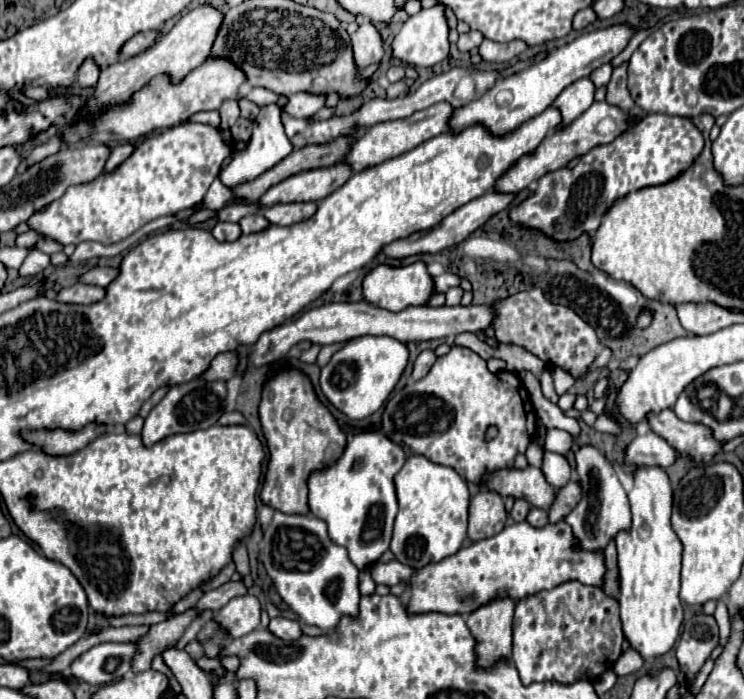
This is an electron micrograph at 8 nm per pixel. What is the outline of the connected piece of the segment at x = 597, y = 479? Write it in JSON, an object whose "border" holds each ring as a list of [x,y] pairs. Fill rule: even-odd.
{"border":[[[589,445],[587,447],[581,447],[575,453],[575,459],[577,459],[579,481],[583,485],[583,499],[565,517],[565,521],[571,525],[573,535],[577,539],[575,549],[603,551],[607,547],[607,541],[615,539],[615,535],[619,531],[631,529],[631,511],[629,511],[627,493],[621,487],[613,465],[595,447],[589,447]]]}

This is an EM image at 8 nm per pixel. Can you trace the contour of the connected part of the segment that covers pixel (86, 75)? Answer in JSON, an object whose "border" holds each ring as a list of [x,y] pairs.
{"border":[[[85,61],[81,67],[79,67],[79,73],[77,73],[77,83],[81,89],[89,89],[97,83],[99,79],[99,67],[93,63],[93,61]]]}

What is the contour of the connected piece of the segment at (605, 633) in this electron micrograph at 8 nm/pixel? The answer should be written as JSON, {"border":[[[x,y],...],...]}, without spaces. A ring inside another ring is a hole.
{"border":[[[561,583],[551,591],[541,591],[517,601],[513,619],[513,663],[521,683],[595,681],[613,667],[621,655],[623,631],[619,603],[603,593],[601,587],[583,583]]]}

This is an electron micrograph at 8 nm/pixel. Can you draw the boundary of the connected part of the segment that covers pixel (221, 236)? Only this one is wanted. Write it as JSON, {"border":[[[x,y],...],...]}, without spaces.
{"border":[[[217,223],[213,229],[213,237],[217,241],[237,241],[241,237],[239,223]]]}

